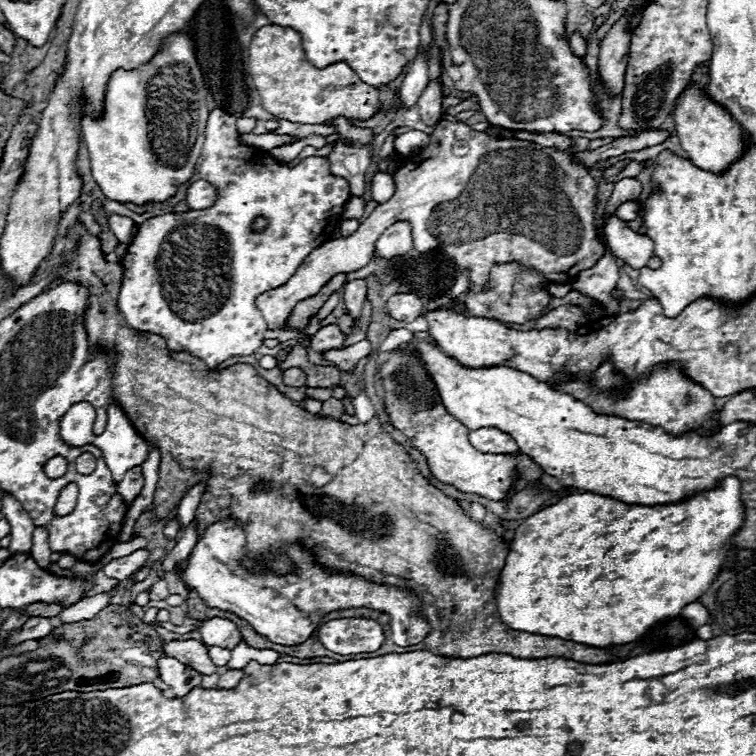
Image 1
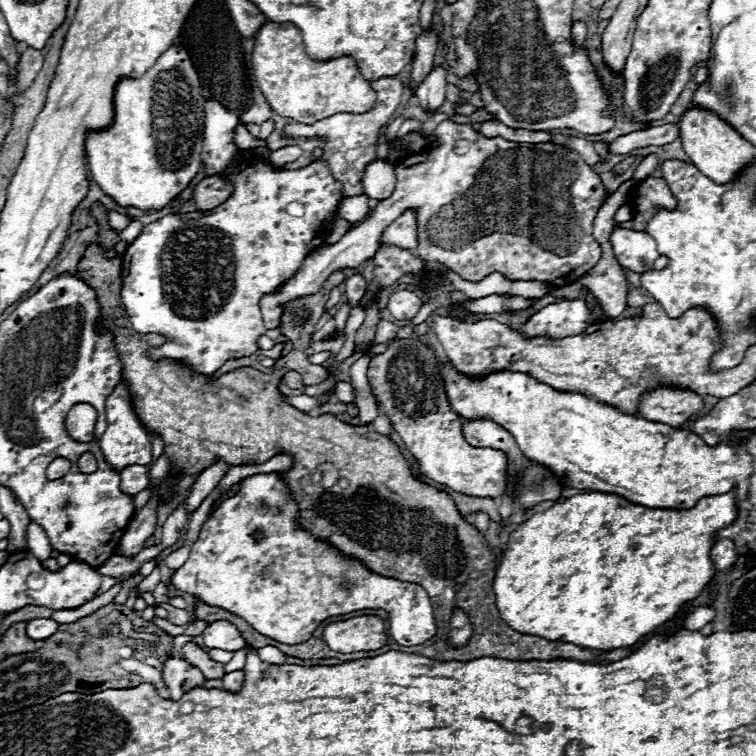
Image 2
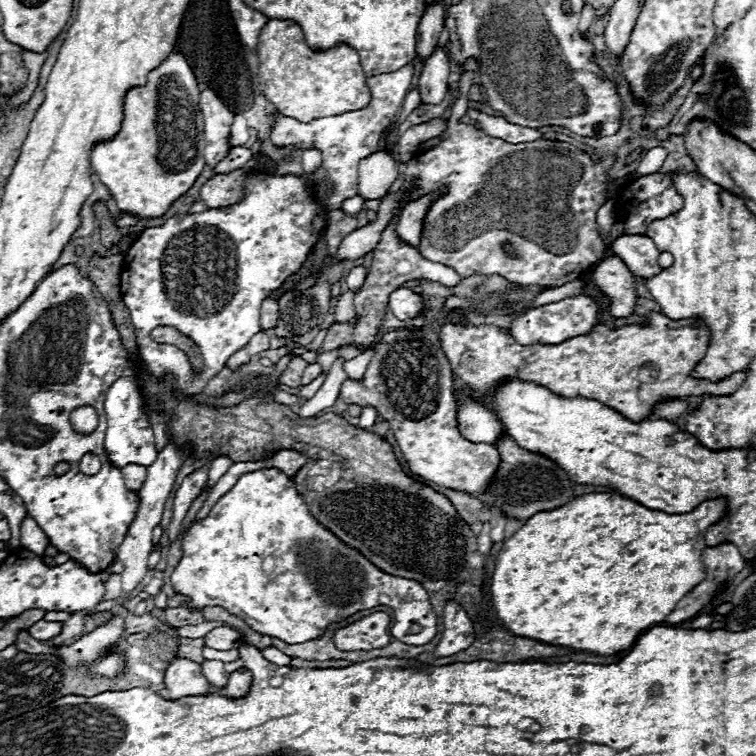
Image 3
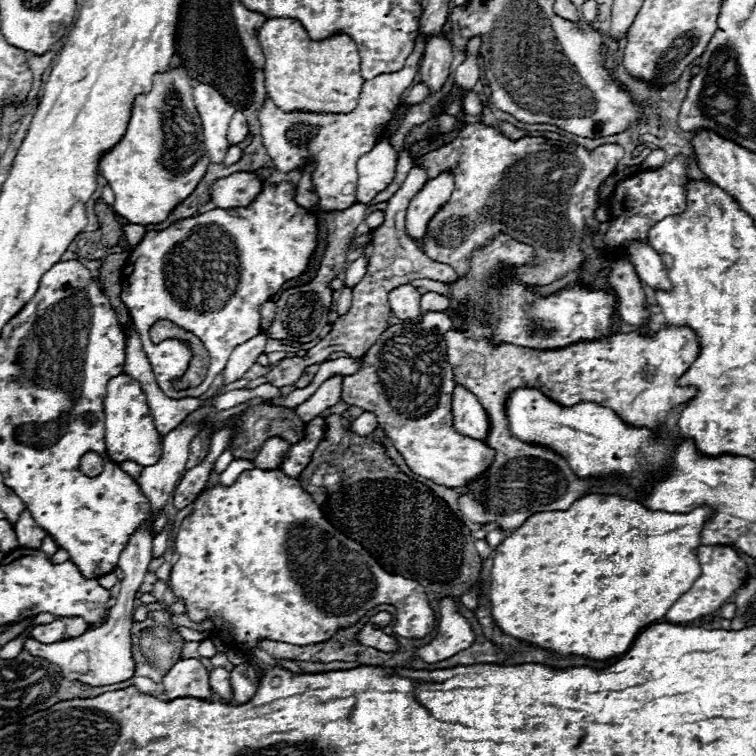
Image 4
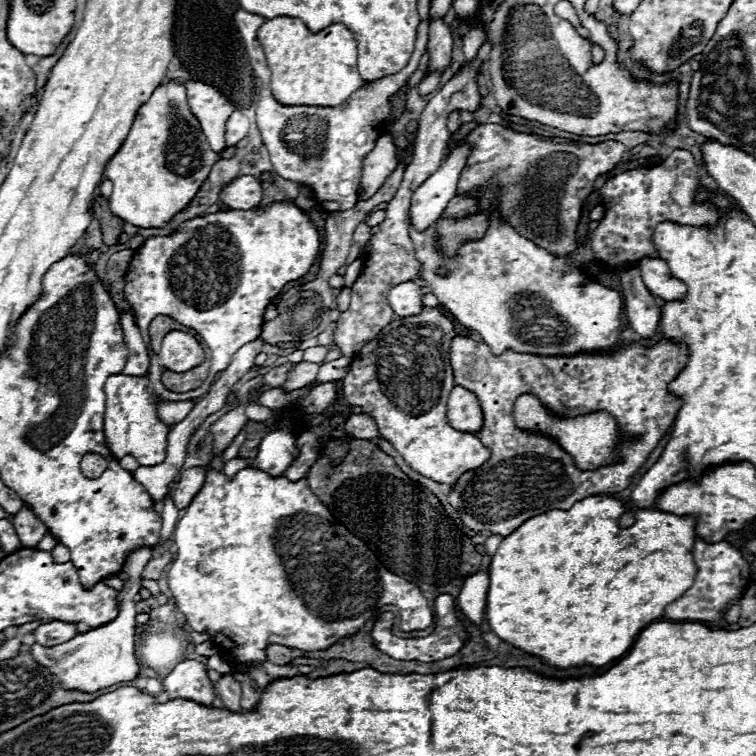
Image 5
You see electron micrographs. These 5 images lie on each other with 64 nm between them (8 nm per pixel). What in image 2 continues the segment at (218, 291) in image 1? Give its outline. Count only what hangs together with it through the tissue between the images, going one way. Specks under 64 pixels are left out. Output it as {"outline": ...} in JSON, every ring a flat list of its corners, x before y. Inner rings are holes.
{"outline":[[216,100,204,102,204,114,204,170,208,176,216,174,226,180,232,180,234,194,214,210,168,214,144,226,142,234,124,252,120,298,128,312,128,320,138,334,156,332,166,334,170,338,168,344,160,348,150,348,148,356,152,360,184,360,192,372,210,376,226,360,258,352,256,338,266,332,258,302,264,294,270,294,288,278,292,278,302,266,306,254,310,254,326,240,332,230,338,204,342,200,342,184,332,178,324,160,316,160,300,170,280,170,252,158,236,164,234,156,238,154,238,148,234,146,234,128,238,124,238,116,228,112],[294,204,298,208,302,206,302,212,298,212,298,216,292,216,290,206]]}

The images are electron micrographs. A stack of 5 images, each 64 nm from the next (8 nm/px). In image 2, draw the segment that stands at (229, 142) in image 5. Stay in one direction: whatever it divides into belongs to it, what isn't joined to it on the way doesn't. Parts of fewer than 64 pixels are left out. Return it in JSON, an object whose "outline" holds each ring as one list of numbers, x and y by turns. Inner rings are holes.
{"outline":[[242,120,236,124,234,144,236,144,238,148,258,148,258,146,266,146,266,142,260,142,260,140,252,138,252,134,246,130,246,124,244,124]]}

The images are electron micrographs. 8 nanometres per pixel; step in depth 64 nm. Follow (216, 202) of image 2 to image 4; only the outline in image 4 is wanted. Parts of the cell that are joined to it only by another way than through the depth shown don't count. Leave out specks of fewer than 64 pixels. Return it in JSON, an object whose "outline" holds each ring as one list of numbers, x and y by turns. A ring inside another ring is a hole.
{"outline":[[236,172,228,178,220,178,212,186,212,202,218,208,236,208,248,206,256,200,262,190,262,182,256,174,250,172]]}

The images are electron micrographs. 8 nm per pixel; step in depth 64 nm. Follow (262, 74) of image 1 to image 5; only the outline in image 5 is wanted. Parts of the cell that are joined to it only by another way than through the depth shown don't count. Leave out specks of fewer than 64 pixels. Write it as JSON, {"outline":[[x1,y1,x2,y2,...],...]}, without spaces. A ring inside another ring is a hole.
{"outline":[[276,16,260,26,258,40,264,48,268,68,272,72,272,94,280,104,340,106,352,92,356,92,364,84,356,68,356,40,344,24,334,22,320,32,310,32,300,18]]}

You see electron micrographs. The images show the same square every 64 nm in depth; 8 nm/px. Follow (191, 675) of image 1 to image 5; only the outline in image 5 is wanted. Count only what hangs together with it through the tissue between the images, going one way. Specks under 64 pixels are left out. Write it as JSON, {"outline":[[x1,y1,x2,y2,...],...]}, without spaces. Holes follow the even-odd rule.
{"outline":[[182,660,176,668,162,680,164,692,170,700,184,698,194,700,202,706,212,706,216,692,206,674,206,666,196,660]]}

